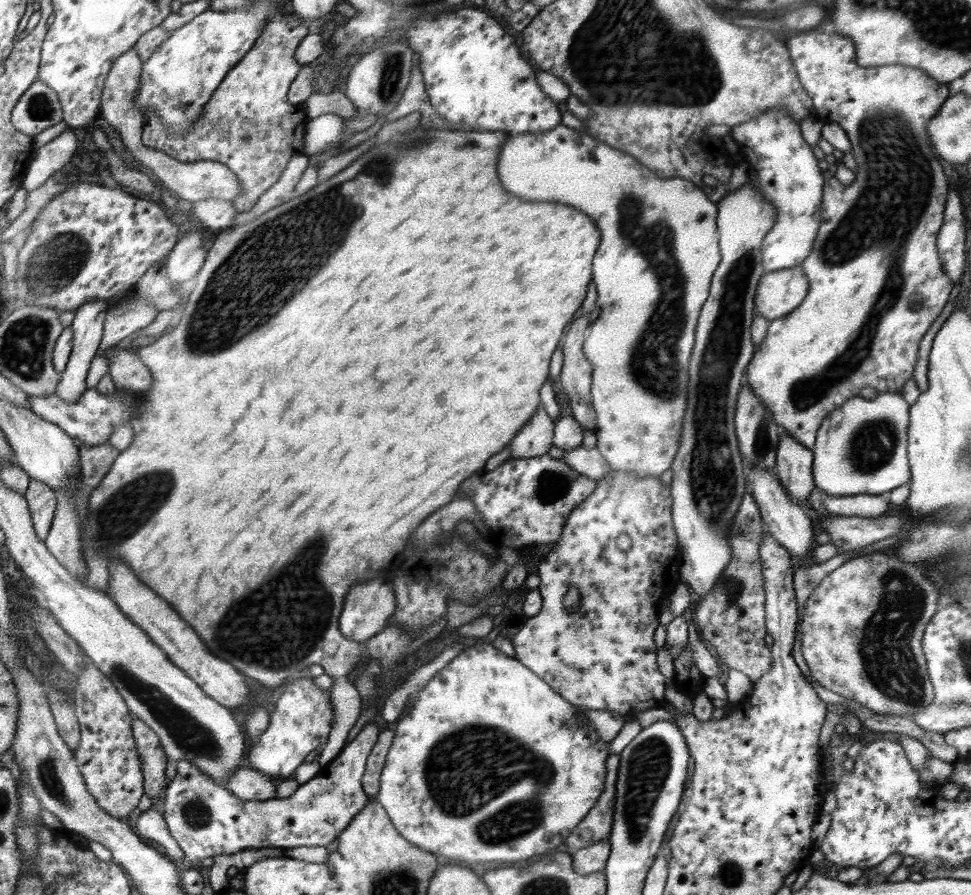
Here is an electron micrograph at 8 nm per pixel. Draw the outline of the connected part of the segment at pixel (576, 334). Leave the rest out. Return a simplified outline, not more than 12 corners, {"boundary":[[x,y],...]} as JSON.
{"boundary":[[589,314],[574,320],[560,381],[572,417],[594,430],[592,366],[584,357]]}

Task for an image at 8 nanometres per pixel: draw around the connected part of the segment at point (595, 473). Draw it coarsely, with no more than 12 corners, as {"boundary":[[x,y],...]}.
{"boundary":[[597,447],[566,450],[562,460],[597,483],[612,469]]}

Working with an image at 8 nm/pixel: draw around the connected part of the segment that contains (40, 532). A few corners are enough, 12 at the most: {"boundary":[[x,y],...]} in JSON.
{"boundary":[[30,478],[24,498],[34,532],[44,542],[57,498]]}

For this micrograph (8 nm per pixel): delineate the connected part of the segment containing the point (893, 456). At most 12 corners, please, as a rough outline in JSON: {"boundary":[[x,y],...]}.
{"boundary":[[859,395],[824,418],[813,452],[828,496],[911,479],[909,405]]}

